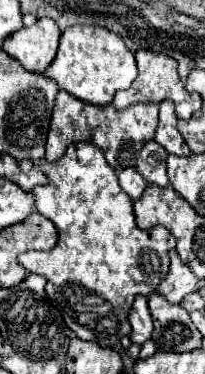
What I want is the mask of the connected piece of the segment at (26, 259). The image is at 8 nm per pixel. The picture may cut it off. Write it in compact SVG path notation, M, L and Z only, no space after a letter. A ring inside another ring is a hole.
M92 143L70 145L68 151L54 163L46 159L24 159L20 161L20 169L28 171L32 167L40 167L48 183L32 189L36 195L36 211L50 219L58 229L58 243L50 251L26 251L18 257L18 263L28 273L38 273L48 279L46 295L52 299L52 305L62 313L66 325L84 341L94 341L100 345L116 345L122 337L130 333L128 311L138 293L152 293L162 277L168 273L170 257L168 251L176 247L172 233L166 227L140 229L134 221L134 201L128 193L118 185L118 177L114 169L102 157L102 151Z

